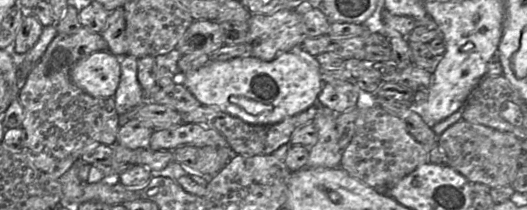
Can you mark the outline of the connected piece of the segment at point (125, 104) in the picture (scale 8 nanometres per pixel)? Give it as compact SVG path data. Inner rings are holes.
M128 54L117 57L120 60L121 76L113 99L120 116L142 104L144 92L137 78L138 58Z

